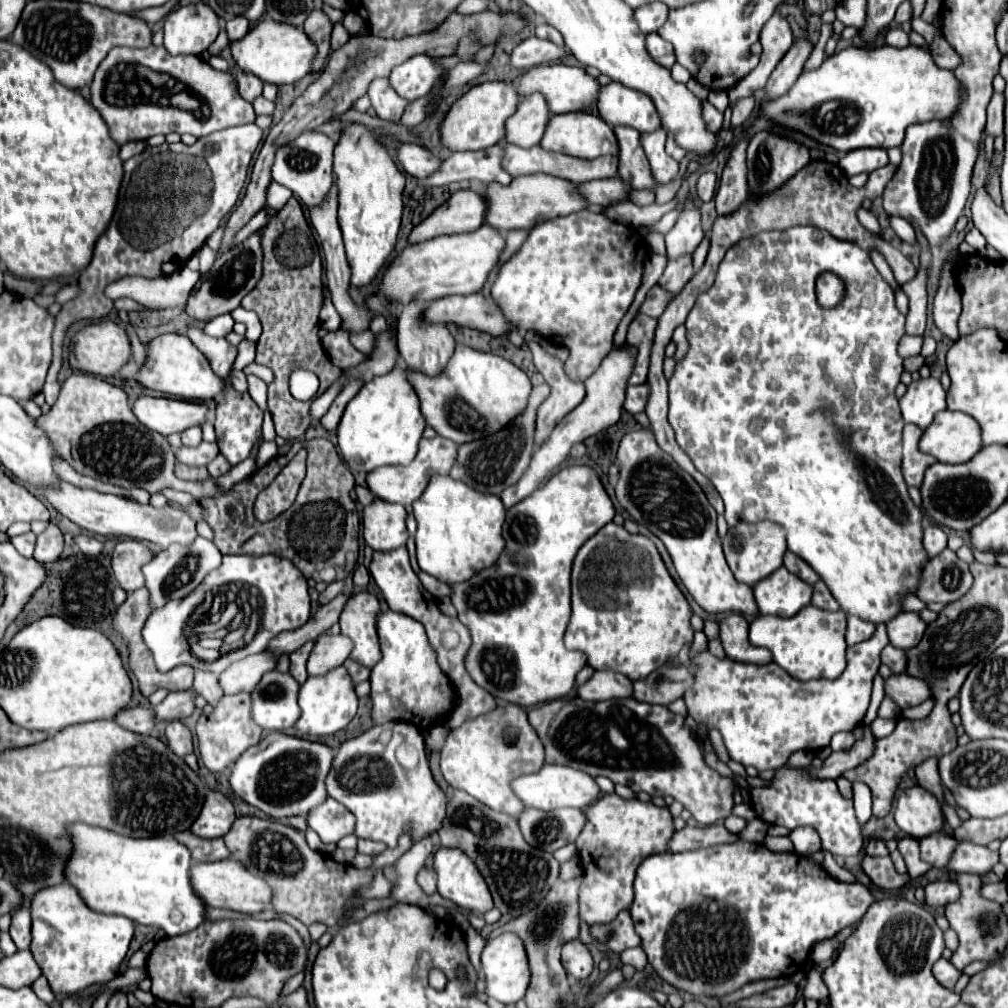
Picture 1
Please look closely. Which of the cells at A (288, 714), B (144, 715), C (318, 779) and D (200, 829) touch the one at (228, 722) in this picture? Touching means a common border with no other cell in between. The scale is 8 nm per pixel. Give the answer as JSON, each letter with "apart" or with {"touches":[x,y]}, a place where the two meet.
{"A":{"touches":[250,713]},"B":"apart","C":{"touches":[243,752]},"D":"apart"}

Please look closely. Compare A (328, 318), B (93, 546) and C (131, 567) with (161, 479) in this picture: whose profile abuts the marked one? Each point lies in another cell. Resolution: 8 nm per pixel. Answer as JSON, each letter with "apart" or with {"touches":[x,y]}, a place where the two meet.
{"A":"apart","B":"apart","C":"apart"}

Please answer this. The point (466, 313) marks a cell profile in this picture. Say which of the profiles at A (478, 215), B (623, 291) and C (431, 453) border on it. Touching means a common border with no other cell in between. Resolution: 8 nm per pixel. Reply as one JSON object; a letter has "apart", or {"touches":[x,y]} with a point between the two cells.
{"A":"apart","B":{"touches":[504,313]},"C":"apart"}

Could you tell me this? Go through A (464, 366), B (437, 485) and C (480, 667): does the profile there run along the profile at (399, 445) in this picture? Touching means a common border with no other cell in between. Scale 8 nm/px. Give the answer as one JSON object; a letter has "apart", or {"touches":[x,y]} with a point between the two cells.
{"A":{"touches":[417,397]},"B":"apart","C":"apart"}

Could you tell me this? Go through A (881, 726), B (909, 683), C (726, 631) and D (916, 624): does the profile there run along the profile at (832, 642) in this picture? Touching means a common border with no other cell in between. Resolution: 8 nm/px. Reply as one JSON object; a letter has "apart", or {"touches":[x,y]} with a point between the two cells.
{"A":"apart","B":"apart","C":{"touches":[756,645]},"D":"apart"}

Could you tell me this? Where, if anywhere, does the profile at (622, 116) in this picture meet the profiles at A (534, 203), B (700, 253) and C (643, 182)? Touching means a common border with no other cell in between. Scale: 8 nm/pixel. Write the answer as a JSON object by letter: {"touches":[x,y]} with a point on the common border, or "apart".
{"A":"apart","B":"apart","C":{"touches":[628,126]}}

